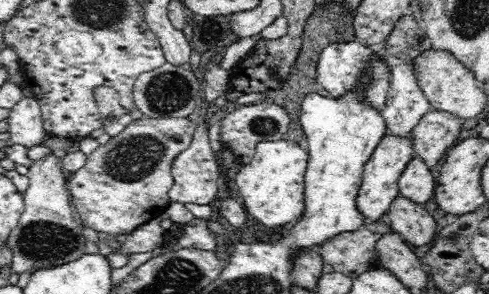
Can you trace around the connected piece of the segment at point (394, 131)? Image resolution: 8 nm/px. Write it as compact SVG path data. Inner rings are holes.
M411 60L394 62L391 67L390 88L387 90L386 104L380 110L380 113L385 119L387 131L391 135L411 137L415 125L433 108L425 93L419 87L416 69Z

